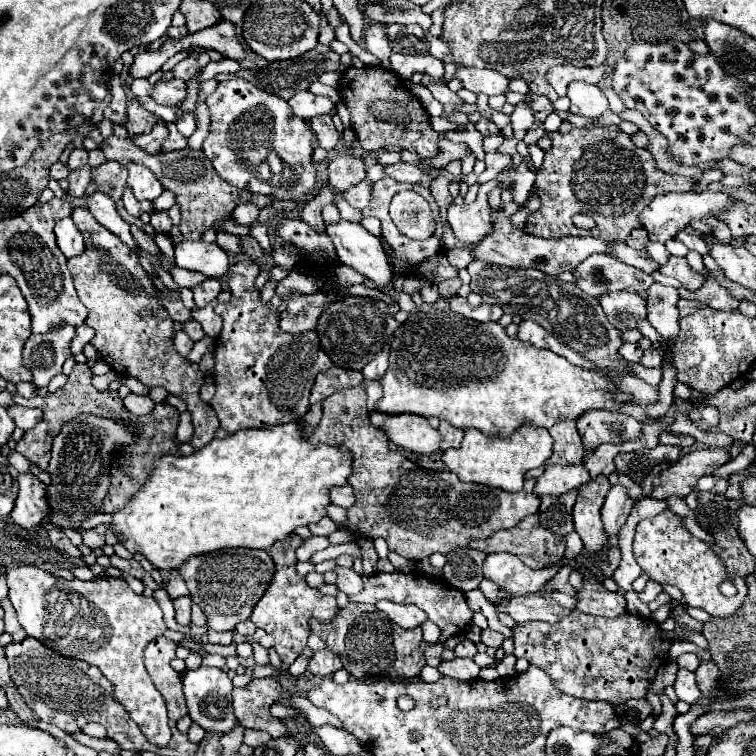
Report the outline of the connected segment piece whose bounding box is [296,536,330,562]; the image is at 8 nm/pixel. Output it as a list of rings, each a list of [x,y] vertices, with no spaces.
[[[312,536],[302,542],[302,546],[296,550],[296,556],[300,562],[308,562],[312,556],[329,546],[329,540],[323,536]]]

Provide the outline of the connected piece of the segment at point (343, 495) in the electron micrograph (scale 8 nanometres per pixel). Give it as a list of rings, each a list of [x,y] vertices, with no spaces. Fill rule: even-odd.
[[[344,486],[344,488],[332,488],[332,502],[336,506],[342,506],[342,508],[350,508],[354,506],[354,494],[352,494],[352,486]]]

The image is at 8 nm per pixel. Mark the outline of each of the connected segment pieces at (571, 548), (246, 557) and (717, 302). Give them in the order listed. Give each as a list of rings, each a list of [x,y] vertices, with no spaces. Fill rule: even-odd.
[[[576,531],[565,535],[566,549],[565,557],[575,559],[583,550],[583,542]]]
[[[232,548],[192,556],[178,568],[178,574],[184,578],[192,602],[204,610],[208,630],[226,632],[234,630],[238,622],[248,620],[274,576],[274,562],[266,550],[260,552],[252,548]]]
[[[706,280],[704,286],[696,292],[688,292],[686,288],[680,288],[678,290],[680,298],[686,298],[686,300],[698,300],[714,310],[726,310],[726,312],[734,312],[738,310],[738,300],[734,300],[716,280]]]

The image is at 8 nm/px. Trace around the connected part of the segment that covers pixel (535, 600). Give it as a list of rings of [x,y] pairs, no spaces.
[[[554,592],[554,594],[532,594],[512,596],[506,604],[508,614],[518,622],[558,622],[576,608],[576,596]]]

